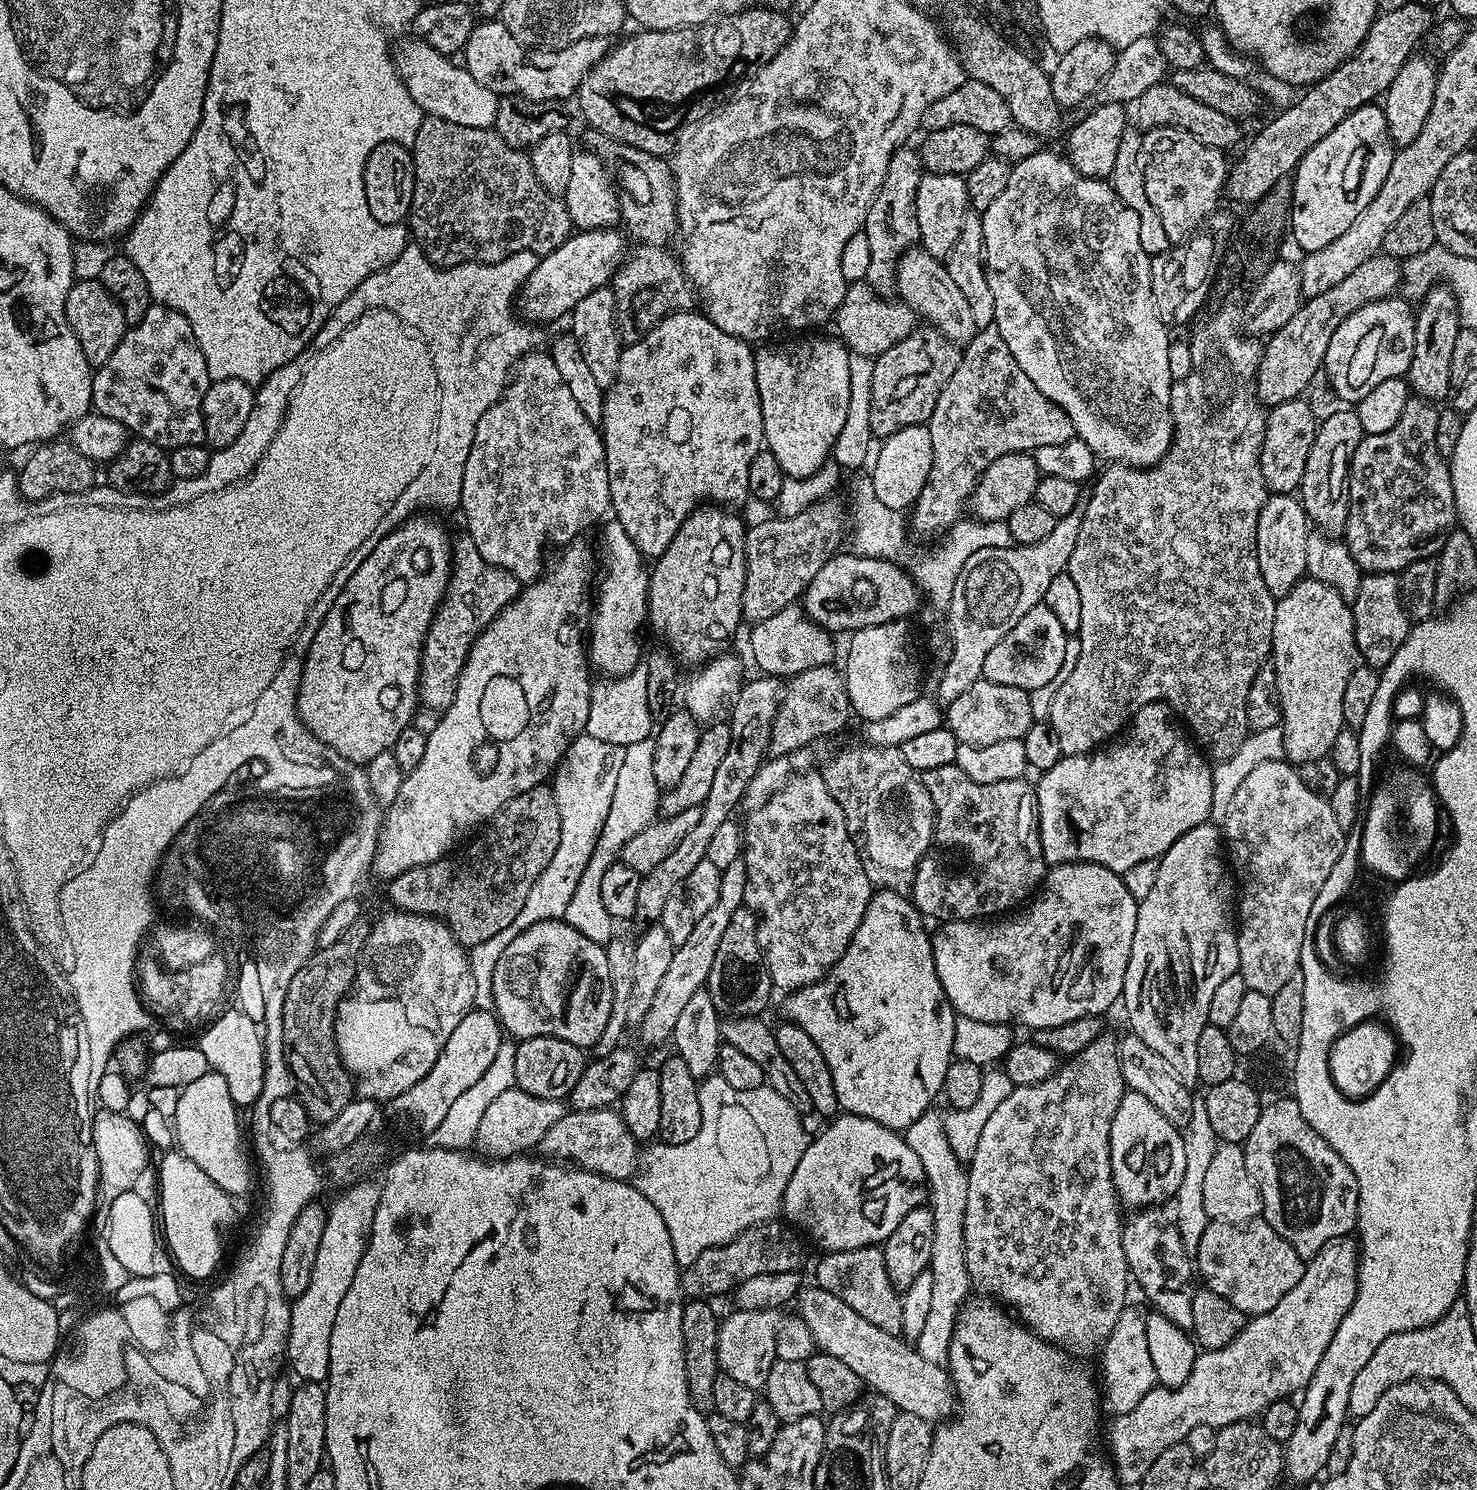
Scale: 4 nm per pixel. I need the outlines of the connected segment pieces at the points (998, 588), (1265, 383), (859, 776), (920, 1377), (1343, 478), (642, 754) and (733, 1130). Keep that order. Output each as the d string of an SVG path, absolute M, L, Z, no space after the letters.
M1073 510L1069 516L1057 519L1054 530L1050 530L1050 535L1042 538L1042 542L986 548L970 554L966 564L956 573L953 597L946 611L946 631L952 653L948 660L943 661L944 673L935 692L941 701L958 698L958 694L964 694L974 682L981 680L986 654L1002 642L1018 622L1022 622L1025 614L1043 604L1051 580L1067 569L1081 526L1082 511Z
M1377 254L1362 262L1351 272L1350 278L1338 282L1330 290L1317 296L1309 296L1301 303L1298 314L1286 322L1278 331L1267 337L1260 354L1260 368L1256 372L1256 394L1265 406L1301 399L1304 391L1312 384L1312 379L1321 375L1324 366L1326 346L1334 338L1334 330L1346 322L1354 310L1375 300L1386 300L1402 284L1402 264L1393 256Z
M861 743L842 749L833 760L825 762L822 775L826 790L830 790L830 794L834 794L834 802L842 806L848 832L865 859L864 869L873 885L904 894L912 887L918 862L932 846L932 833L936 831L934 802L926 790L921 773L915 772L910 762L902 758L899 747Z
M801 1287L794 1304L800 1307L798 1315L810 1326L819 1351L838 1358L838 1362L846 1362L846 1366L858 1374L861 1385L868 1387L869 1384L873 1393L886 1397L901 1412L918 1414L918 1418L929 1422L944 1422L957 1411L956 1387L945 1365L926 1362L903 1335L878 1330L878 1326L866 1322L862 1314L850 1310L842 1298L834 1298L830 1290L811 1287Z
M1354 410L1332 412L1316 426L1314 446L1310 446L1310 458L1306 458L1306 470L1298 489L1298 499L1309 521L1316 524L1321 533L1333 538L1343 537L1348 513L1348 465L1361 440L1365 437L1362 422Z
M654 739L624 746L622 770L618 774L618 783L614 785L614 799L606 813L606 822L602 822L594 854L590 854L590 862L586 862L586 870L582 870L582 878L578 878L578 887L574 889L574 898L570 898L562 917L579 934L590 938L591 942L605 945L614 939L614 921L602 903L602 874L606 874L606 870L617 863L626 842L630 842L630 838L634 838L634 834L638 834L638 830L645 828L650 818L657 815L661 795L662 789L658 782L654 782Z
M719 1074L705 1076L703 1080L699 1081L699 1086L698 1106L702 1106L702 1126L698 1130L698 1134L694 1134L694 1138L690 1138L690 1142L682 1142L681 1144L656 1142L648 1146L653 1146L653 1148L645 1147L642 1152L643 1163L641 1163L638 1175L634 1180L640 1193L646 1198L650 1198L650 1202L654 1202L658 1214L662 1214L662 1222L666 1222L666 1230L670 1230L670 1242L674 1246L674 1258L681 1269L689 1268L698 1258L698 1254L730 1242L735 1236L751 1228L753 1224L771 1221L775 1217L772 1215L775 1212L777 1215L781 1211L786 1182L790 1182L790 1174L794 1174L802 1154L808 1149L810 1139L809 1133L804 1133L804 1128L800 1125L801 1113L797 1112L794 1106L790 1106L790 1102L786 1102L786 1098L782 1098L782 1094L778 1094L772 1088L765 1086L758 1090L734 1090L734 1086L730 1086L726 1082L726 1078L722 1078Z

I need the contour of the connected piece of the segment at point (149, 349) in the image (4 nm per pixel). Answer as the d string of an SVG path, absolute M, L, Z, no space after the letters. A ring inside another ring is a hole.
M153 303L141 320L124 333L118 350L95 369L92 378L92 408L114 422L122 422L133 437L154 442L154 446L171 450L178 446L204 444L202 402L209 386L206 358L194 338L190 322L178 310Z

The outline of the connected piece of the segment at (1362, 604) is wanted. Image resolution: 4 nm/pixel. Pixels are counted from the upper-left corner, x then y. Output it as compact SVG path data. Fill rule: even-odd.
M1369 572L1361 575L1358 594L1350 601L1354 618L1354 642L1359 659L1370 668L1383 670L1406 642L1410 621L1398 594L1395 572Z

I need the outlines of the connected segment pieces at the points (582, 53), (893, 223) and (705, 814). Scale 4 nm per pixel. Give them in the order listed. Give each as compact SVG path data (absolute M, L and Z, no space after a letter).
M484 18L473 27L463 50L468 72L476 81L482 82L482 86L494 90L500 96L525 96L531 100L564 102L567 101L567 96L572 98L577 95L583 76L609 49L609 41L602 36L582 38L582 42L574 42L570 46L555 50L527 48L510 34L510 30L506 30L503 20Z
M915 147L899 148L890 158L886 178L864 219L862 231L870 238L870 270L866 283L881 294L888 294L896 287L896 267L900 257L919 241L916 195L922 175L919 151Z
M763 674L757 677L757 680L752 680L749 684L748 681L741 683L731 701L730 750L726 750L722 763L718 765L714 782L710 786L710 794L706 794L694 830L690 830L690 834L686 834L686 838L682 838L682 842L678 842L678 846L674 846L674 850L670 850L670 854L666 854L666 858L658 862L658 866L654 866L654 870L641 875L635 915L637 921L659 921L662 906L666 906L670 897L677 895L678 889L688 879L690 870L694 870L698 862L706 859L711 836L718 830L718 826L722 826L722 822L733 819L732 811L740 808L740 799L744 796L750 778L754 778L754 774L769 755L768 743L771 740L772 723L780 704L782 688L773 677Z

